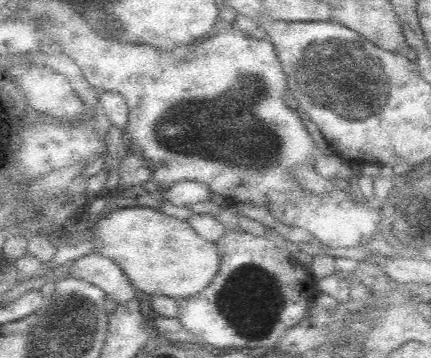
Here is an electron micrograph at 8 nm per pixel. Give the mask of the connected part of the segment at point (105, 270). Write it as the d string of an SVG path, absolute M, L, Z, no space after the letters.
M91 253L87 257L73 261L71 265L73 265L69 273L71 277L77 277L77 279L83 279L101 287L107 293L107 297L113 299L119 307L133 305L131 303L131 299L135 297L133 283L125 277L123 269L111 259Z

